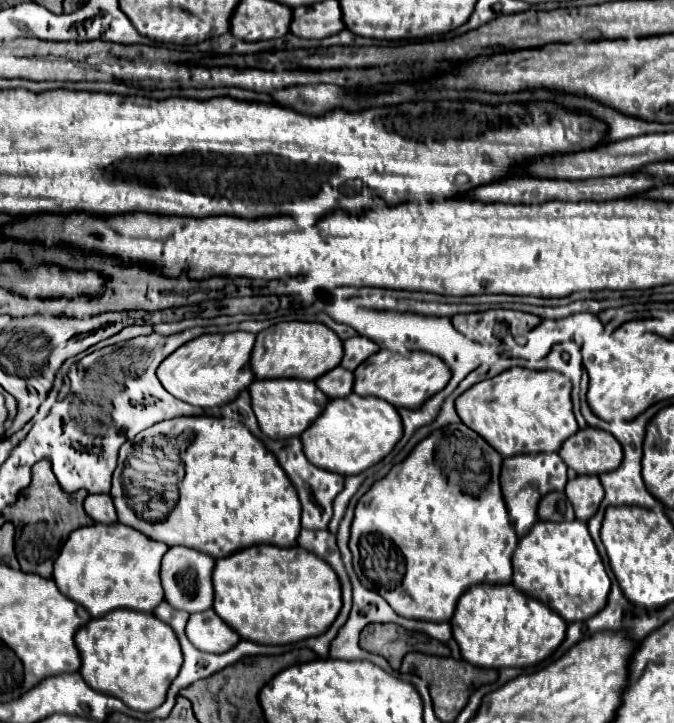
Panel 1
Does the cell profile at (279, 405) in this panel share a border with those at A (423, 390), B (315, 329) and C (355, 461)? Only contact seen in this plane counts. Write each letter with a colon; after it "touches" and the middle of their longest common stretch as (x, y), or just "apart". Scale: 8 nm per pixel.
A: apart
B: touches (286, 377)
C: touches (316, 419)

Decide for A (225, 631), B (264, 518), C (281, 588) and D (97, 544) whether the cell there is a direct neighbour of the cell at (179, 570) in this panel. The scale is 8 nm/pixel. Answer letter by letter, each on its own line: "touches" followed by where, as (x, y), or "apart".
A: touches (202, 611)
B: touches (195, 549)
C: touches (212, 583)
D: touches (160, 575)

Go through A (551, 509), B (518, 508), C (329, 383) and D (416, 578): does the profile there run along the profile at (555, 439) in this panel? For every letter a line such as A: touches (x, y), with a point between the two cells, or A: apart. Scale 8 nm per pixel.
A: apart
B: touches (530, 453)
C: apart
D: touches (483, 438)

